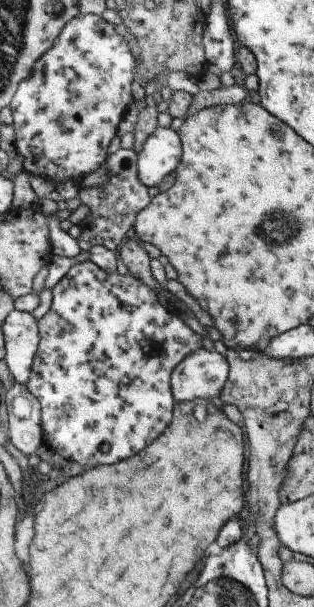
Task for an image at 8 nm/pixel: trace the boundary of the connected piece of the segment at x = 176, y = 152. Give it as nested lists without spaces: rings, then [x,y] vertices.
[[[159,127],[139,151],[140,181],[155,190],[183,158],[183,139],[172,128]]]

